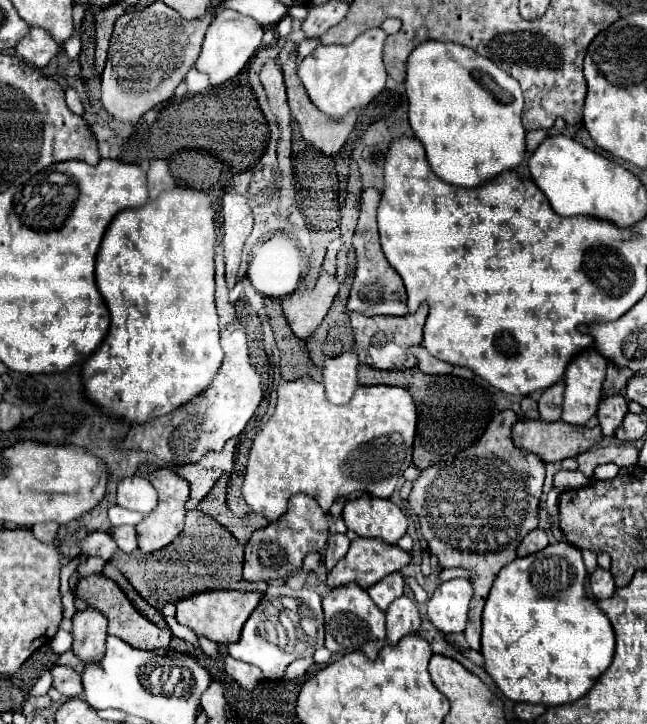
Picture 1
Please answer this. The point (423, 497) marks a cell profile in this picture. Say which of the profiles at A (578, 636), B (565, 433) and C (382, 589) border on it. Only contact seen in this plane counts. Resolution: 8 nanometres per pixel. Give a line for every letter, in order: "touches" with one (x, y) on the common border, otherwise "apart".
A: touches (486, 600)
B: touches (523, 449)
C: apart

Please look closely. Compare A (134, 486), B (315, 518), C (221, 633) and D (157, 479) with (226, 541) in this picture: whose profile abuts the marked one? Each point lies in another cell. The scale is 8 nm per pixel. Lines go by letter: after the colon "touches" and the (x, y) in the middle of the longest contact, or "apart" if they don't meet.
A: apart
B: touches (242, 569)
C: touches (215, 589)
D: touches (169, 543)

